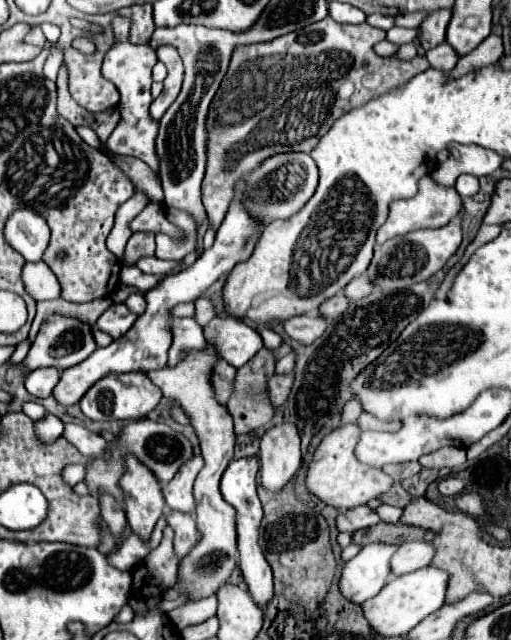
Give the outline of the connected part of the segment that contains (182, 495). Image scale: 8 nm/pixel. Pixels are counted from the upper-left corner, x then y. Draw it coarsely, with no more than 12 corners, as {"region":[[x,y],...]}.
{"region":[[192,455],[162,485],[170,509],[194,513],[192,485],[204,465]]}

